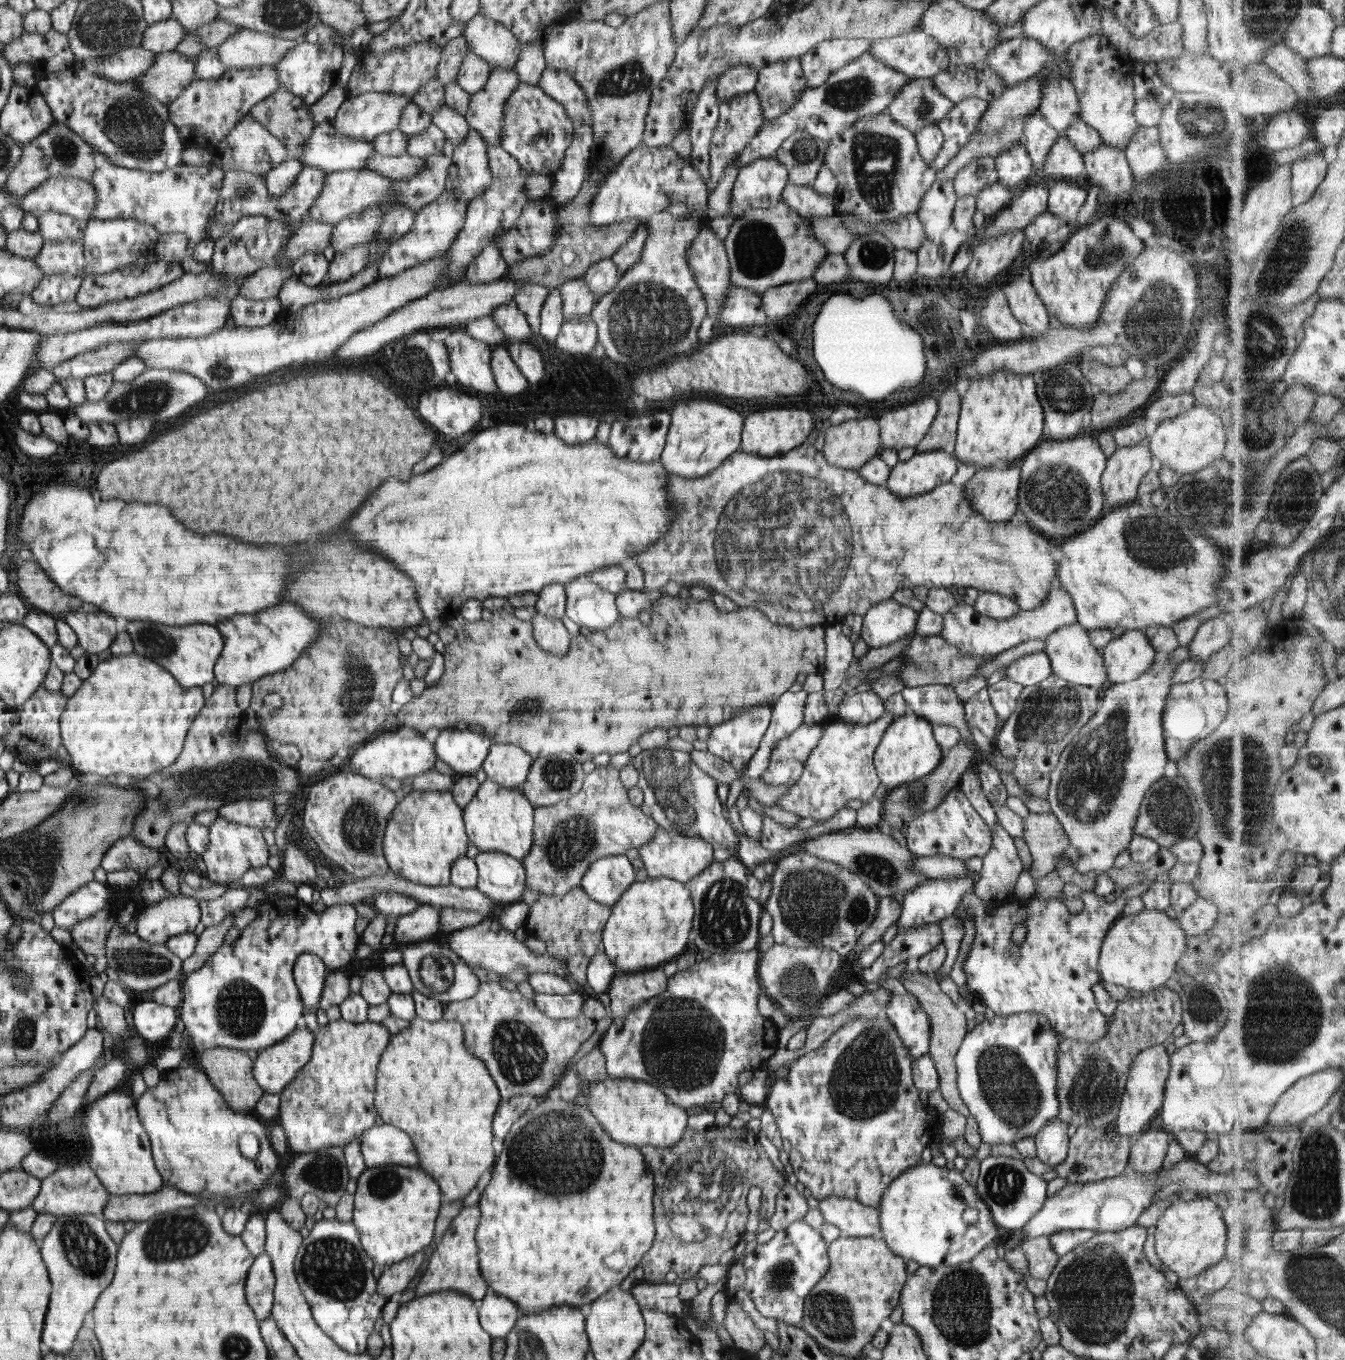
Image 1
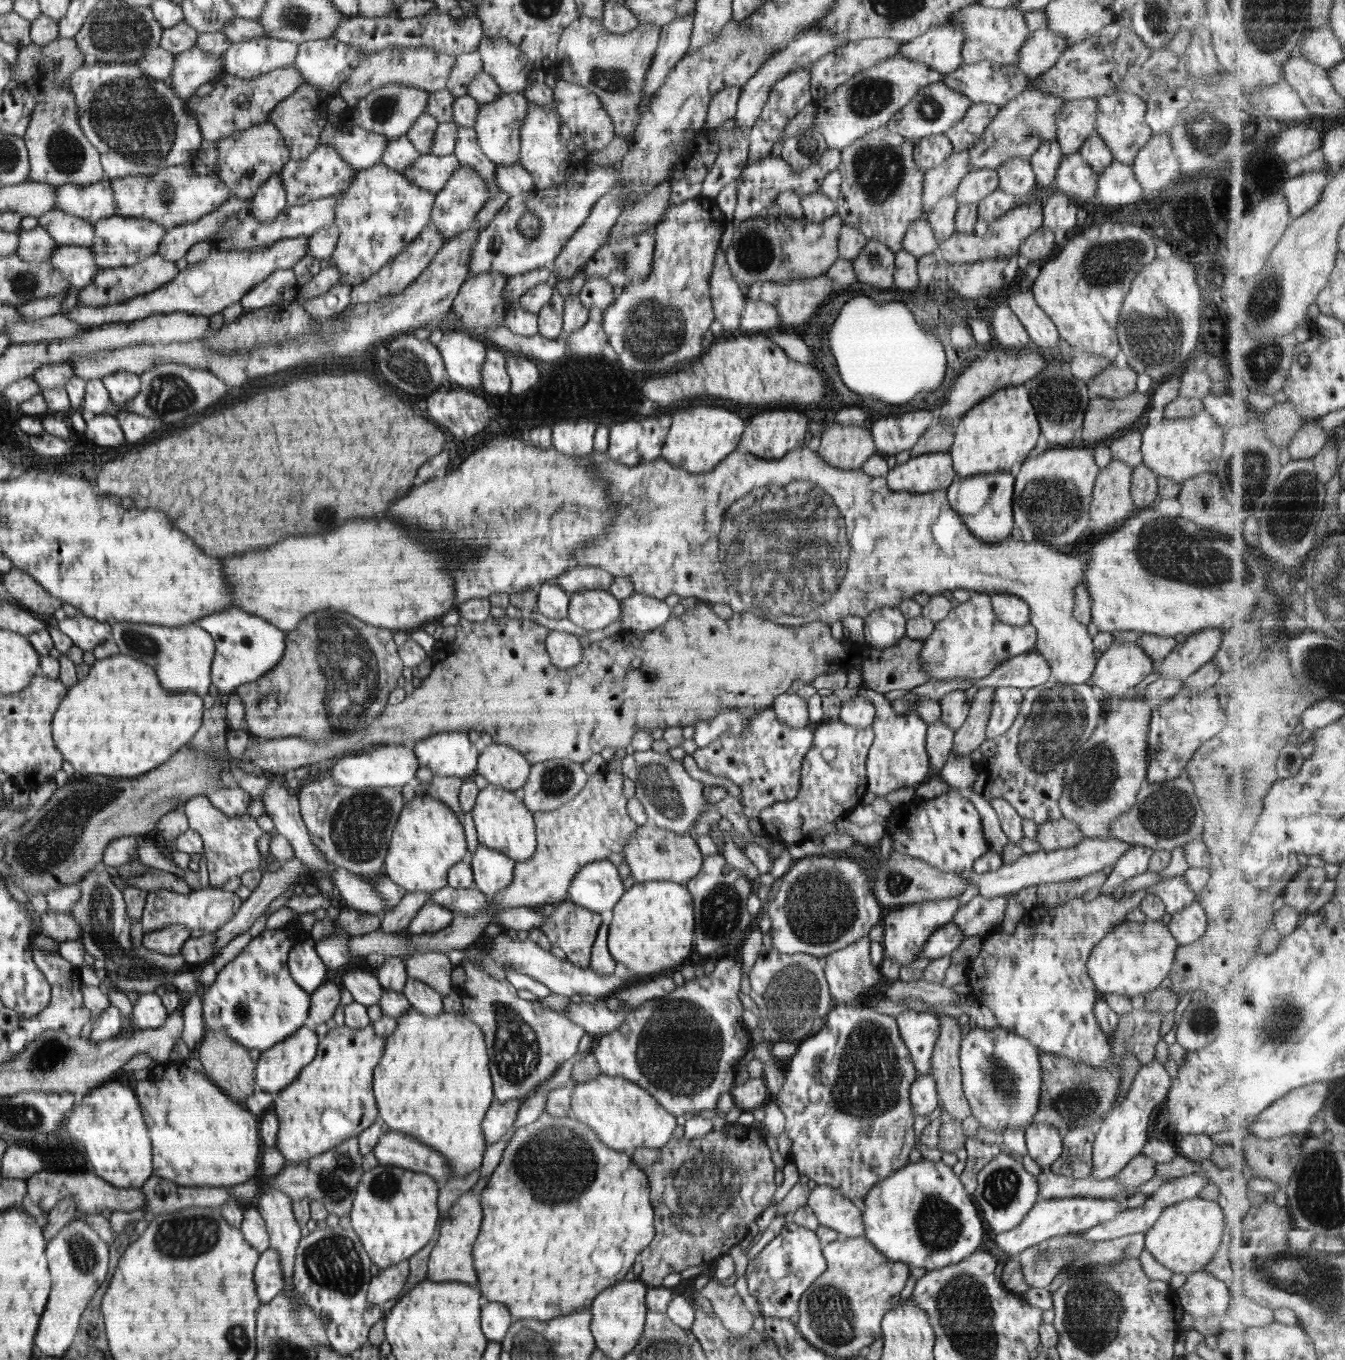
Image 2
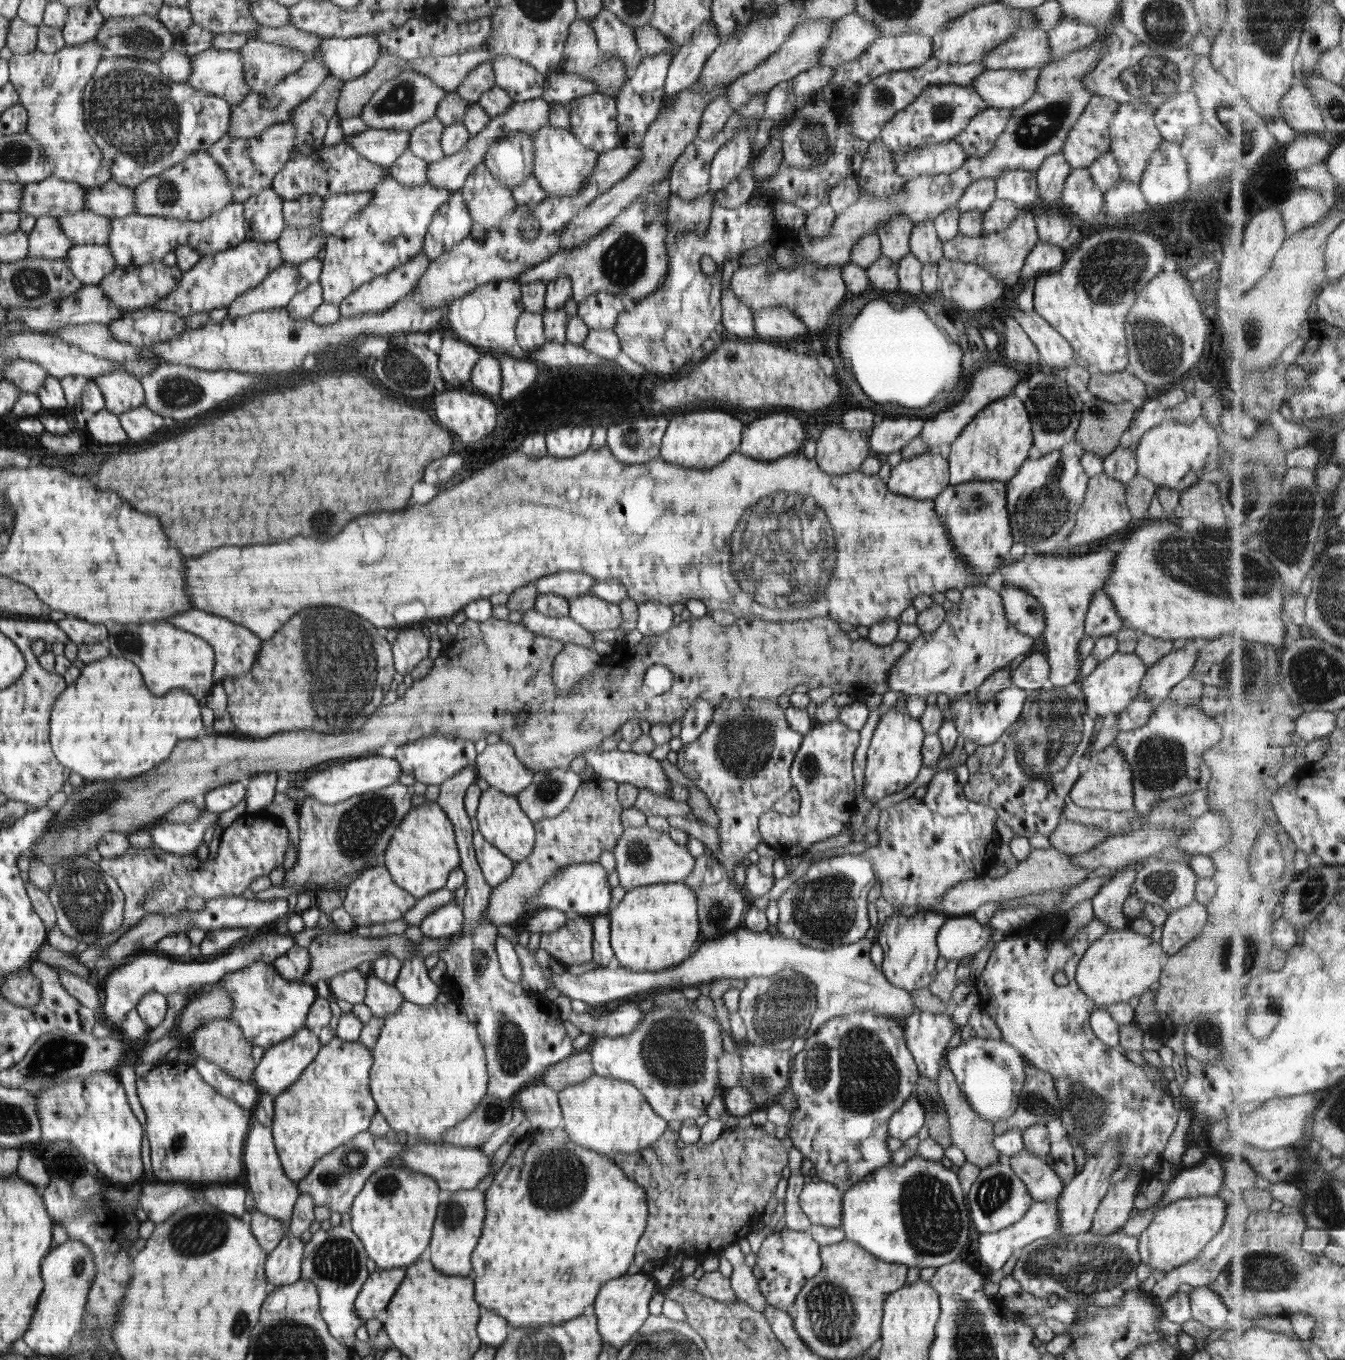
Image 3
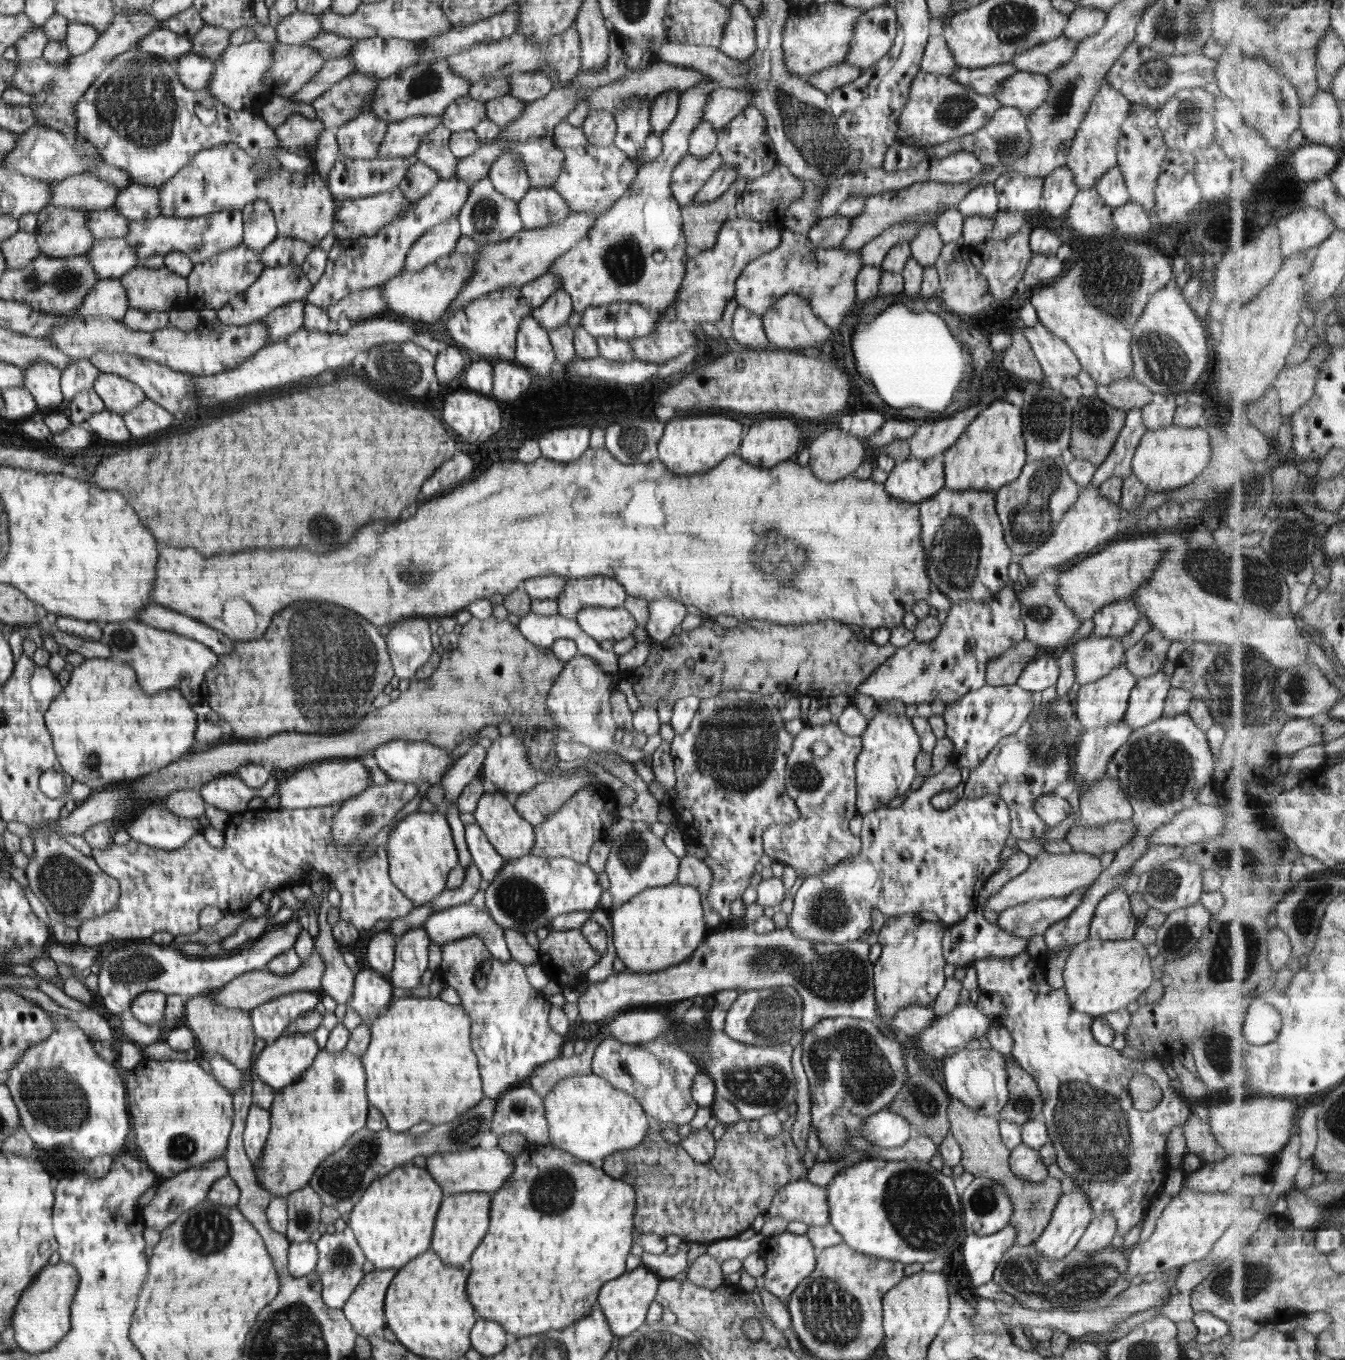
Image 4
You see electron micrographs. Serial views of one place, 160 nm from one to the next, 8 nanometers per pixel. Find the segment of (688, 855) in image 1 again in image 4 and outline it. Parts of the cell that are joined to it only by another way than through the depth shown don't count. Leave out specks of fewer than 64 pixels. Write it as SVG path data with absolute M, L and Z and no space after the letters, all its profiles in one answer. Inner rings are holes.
M631 829L626 833L621 833L612 841L605 872L610 881L612 905L616 908L626 904L630 898L644 890L677 882L680 858L677 858L664 845L664 841L654 835L650 829L643 832Z

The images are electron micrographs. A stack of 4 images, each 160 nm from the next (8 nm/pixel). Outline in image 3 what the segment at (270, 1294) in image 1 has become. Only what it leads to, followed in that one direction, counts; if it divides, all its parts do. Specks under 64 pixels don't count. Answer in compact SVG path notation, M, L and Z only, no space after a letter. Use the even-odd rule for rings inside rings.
M284 1237L271 1251L266 1272L275 1286L293 1285L302 1277L305 1242L296 1237Z

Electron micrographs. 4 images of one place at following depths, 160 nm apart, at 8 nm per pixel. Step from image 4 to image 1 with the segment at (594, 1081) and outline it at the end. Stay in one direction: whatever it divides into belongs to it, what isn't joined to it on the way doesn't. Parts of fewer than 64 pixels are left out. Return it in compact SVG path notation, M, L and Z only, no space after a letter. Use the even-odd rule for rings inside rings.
M608 1078L590 1082L588 1097L580 1095L589 1111L596 1117L612 1140L622 1145L631 1145L640 1150L642 1146L676 1146L687 1129L686 1109L669 1101L669 1098L655 1086L632 1078Z

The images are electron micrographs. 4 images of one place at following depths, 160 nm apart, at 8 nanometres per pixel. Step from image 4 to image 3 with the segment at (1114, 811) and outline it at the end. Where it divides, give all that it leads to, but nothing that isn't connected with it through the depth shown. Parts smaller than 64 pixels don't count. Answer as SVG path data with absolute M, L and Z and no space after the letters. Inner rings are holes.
M1111 744L1102 752L1094 753L1090 757L1088 769L1080 777L1069 792L1068 801L1084 808L1111 810L1115 812L1133 808L1133 776L1130 765L1127 764L1121 750Z

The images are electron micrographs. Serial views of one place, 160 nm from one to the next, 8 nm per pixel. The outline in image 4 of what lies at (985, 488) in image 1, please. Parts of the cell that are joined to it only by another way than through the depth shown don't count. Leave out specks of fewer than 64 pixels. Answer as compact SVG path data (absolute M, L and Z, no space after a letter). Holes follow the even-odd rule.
M941 488L932 498L919 503L919 521L920 540L926 555L926 574L930 577L931 586L946 594L951 602L988 602L1008 584L1008 566L1015 557L1004 539L1003 526L995 509L995 491Z

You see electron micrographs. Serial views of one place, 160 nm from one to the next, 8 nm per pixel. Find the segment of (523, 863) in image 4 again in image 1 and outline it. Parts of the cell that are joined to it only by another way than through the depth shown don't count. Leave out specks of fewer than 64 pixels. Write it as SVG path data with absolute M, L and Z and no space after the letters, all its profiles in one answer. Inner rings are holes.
M625 854L605 856L590 864L580 886L590 899L612 908L635 882L635 876Z

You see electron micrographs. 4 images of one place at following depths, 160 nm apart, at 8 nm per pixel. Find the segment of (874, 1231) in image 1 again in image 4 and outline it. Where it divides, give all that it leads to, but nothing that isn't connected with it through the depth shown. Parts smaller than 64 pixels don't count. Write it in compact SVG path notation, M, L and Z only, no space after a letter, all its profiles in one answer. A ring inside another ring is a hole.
M806 1179L790 1181L777 1192L766 1215L800 1221L808 1227L828 1224L827 1190Z

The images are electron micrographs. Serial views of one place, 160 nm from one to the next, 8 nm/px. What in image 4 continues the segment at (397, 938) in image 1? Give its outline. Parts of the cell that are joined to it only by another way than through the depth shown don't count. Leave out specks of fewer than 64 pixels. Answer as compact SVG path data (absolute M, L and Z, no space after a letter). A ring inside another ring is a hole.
M474 903L462 904L456 907L450 907L446 910L434 911L429 917L428 921L424 923L423 929L428 934L432 943L445 945L449 942L458 941L470 935L480 937L488 952L503 963L508 962L511 958L511 952L508 950L507 942L504 938L504 929L502 929L488 911L478 908Z

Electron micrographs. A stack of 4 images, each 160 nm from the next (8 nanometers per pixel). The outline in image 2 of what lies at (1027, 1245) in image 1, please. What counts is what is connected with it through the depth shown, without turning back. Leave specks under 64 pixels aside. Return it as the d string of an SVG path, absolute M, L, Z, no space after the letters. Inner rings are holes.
M1145 1233L1133 1234L1116 1238L1111 1241L1087 1241L1080 1235L1062 1235L1043 1240L1026 1250L1023 1250L1016 1256L1021 1264L1022 1274L1025 1281L1032 1287L1049 1288L1049 1284L1060 1274L1060 1271L1069 1266L1069 1272L1072 1273L1076 1266L1087 1266L1090 1262L1100 1262L1103 1266L1115 1264L1123 1255L1139 1256L1144 1250Z

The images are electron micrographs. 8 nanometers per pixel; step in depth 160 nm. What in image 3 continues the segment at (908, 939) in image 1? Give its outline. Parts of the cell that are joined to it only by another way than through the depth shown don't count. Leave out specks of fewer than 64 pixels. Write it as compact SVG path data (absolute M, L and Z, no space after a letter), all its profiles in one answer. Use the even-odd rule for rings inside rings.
M974 914L949 916L936 938L939 955L948 961L964 962L963 958L977 955L990 944L990 930L990 926L982 926Z

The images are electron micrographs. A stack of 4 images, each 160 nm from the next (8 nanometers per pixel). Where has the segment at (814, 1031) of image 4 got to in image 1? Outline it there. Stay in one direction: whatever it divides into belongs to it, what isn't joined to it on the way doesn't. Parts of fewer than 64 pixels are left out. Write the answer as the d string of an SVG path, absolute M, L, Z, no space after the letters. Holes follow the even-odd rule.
M885 1015L871 1019L854 1017L847 1020L842 1026L839 1026L834 1031L834 1034L831 1034L830 1038L826 1039L826 1042L822 1046L803 1054L800 1058L793 1061L789 1068L788 1076L778 1079L772 1088L770 1088L765 1100L766 1108L776 1119L781 1132L783 1150L788 1153L789 1163L792 1164L794 1176L802 1184L810 1188L811 1195L818 1201L821 1201L825 1196L836 1195L846 1197L847 1199L856 1199L866 1206L878 1208L886 1187L894 1178L902 1174L906 1169L921 1163L922 1151L940 1134L942 1124L939 1126L936 1111L929 1105L924 1105L918 1098L919 1091L913 1081L912 1065L913 1059L888 1017Z

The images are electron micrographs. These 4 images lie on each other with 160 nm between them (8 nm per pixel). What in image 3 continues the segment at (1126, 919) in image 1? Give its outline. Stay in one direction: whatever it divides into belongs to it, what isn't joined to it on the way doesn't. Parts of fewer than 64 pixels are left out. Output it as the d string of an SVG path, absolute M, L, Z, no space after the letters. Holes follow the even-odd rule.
M1130 928L1107 932L1102 938L1094 940L1082 955L1075 972L1075 981L1079 989L1092 999L1095 1009L1107 1009L1115 1003L1129 1003L1132 996L1140 997L1148 991L1154 982L1159 981L1165 959L1162 945L1153 942L1151 936L1133 932Z

